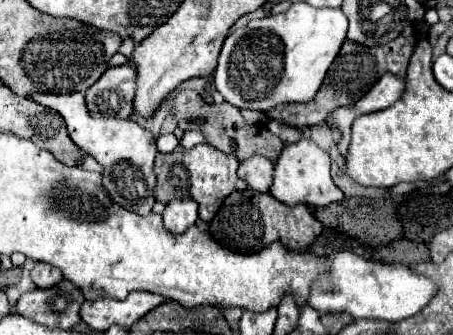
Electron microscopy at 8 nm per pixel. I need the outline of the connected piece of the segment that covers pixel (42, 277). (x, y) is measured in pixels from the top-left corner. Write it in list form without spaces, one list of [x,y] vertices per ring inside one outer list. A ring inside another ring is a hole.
[[[37,263],[35,269],[31,271],[31,279],[37,287],[45,289],[45,287],[53,287],[59,281],[63,281],[63,273],[57,267],[49,265],[49,263]]]

